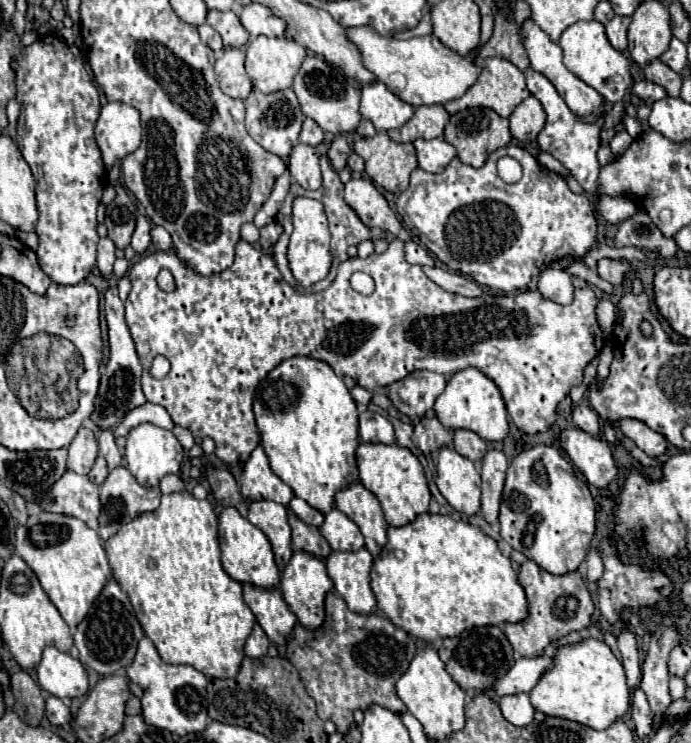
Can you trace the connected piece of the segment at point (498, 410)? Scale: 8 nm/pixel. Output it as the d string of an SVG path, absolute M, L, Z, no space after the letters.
M463 369L447 379L445 391L435 401L435 415L439 417L441 425L449 431L455 429L469 429L477 433L485 441L503 441L509 433L507 411L501 399L497 385L485 377L479 369Z

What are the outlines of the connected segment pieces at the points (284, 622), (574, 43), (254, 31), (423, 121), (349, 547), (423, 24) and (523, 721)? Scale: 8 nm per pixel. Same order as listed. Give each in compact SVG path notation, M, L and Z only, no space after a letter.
M243 585L243 597L253 611L257 623L275 645L285 645L287 637L297 625L295 615L287 609L287 603L277 589L261 589L255 585Z
M577 21L575 25L567 27L559 39L559 45L563 49L563 63L587 85L597 89L611 105L619 103L625 95L625 91L631 87L631 71L627 57L613 49L607 41L605 27L599 21Z
M249 3L243 5L237 13L241 25L249 31L251 37L259 37L259 35L275 35L281 37L285 33L285 21L277 15L273 15L273 11L267 5L261 3Z
M443 105L417 107L415 117L407 121L401 129L391 129L389 137L397 143L413 143L415 139L435 139L443 135L443 129L449 121L449 113Z
M337 509L325 515L325 521L319 531L333 551L359 551L365 545L359 527Z
M426 10L417 27L414 29L405 30L396 34L396 36L402 37L403 39L409 39L411 37L429 34L432 34L431 14L429 10Z
M527 693L501 697L499 707L501 707L503 717L509 723L513 723L515 727L527 727L533 721L533 715L535 715L535 707L531 705Z

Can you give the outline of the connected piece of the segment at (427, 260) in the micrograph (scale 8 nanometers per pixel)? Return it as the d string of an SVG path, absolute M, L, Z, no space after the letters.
M409 240L404 243L405 259L410 264L418 265L435 265L433 258L429 255L428 251L414 241Z

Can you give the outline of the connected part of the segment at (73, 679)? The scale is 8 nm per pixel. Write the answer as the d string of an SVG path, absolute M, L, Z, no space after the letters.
M55 647L43 651L43 659L37 665L37 679L41 689L59 699L83 697L89 689L87 671L81 661L69 653L57 651Z

